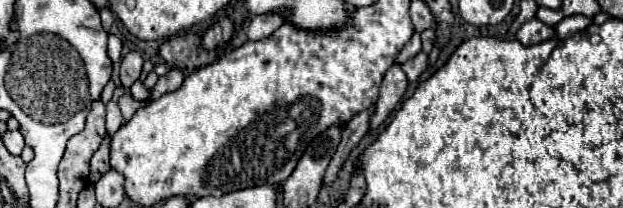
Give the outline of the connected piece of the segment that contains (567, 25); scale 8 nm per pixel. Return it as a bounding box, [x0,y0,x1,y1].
[555,16,591,38]

